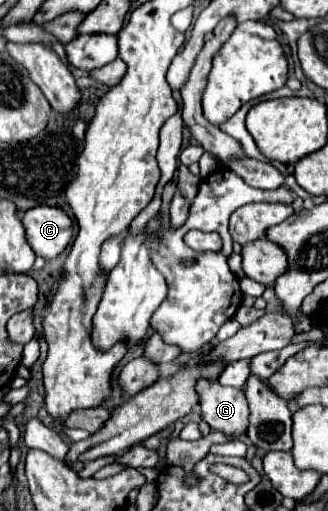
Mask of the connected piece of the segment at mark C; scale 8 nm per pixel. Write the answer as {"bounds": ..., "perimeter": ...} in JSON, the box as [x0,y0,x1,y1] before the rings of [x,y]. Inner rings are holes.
{"bounds":[22,205,72,259],"perimeter":[[[36,205],[22,215],[28,243],[42,259],[58,257],[72,239],[72,219],[58,207]]]}

